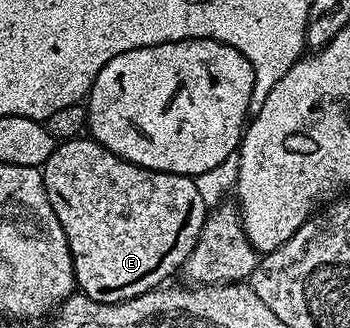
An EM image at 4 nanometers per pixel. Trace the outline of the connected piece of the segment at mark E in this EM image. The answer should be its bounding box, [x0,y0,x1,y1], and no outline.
[41,135,209,303]

